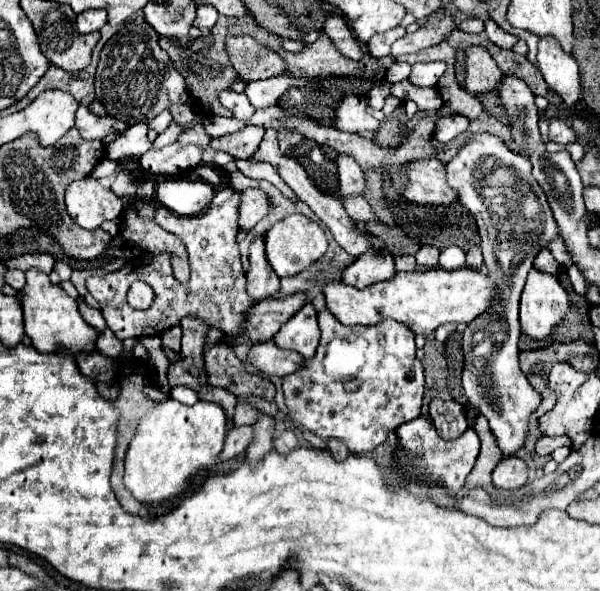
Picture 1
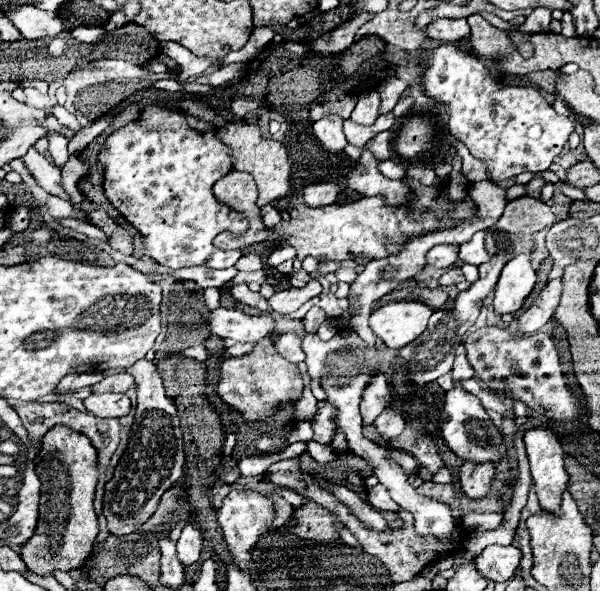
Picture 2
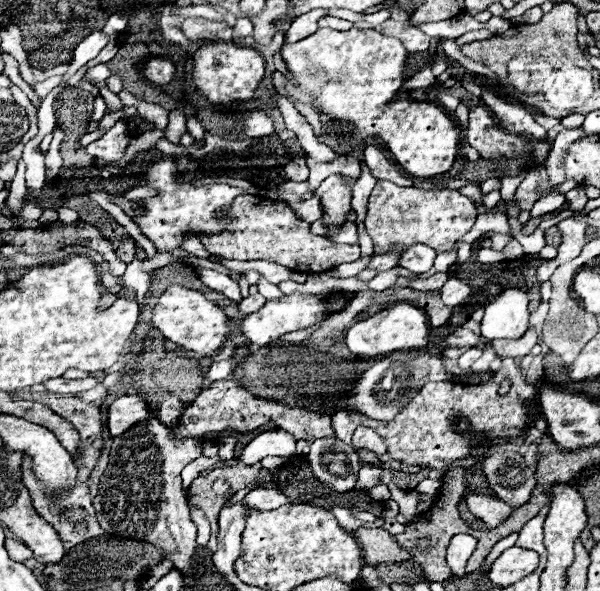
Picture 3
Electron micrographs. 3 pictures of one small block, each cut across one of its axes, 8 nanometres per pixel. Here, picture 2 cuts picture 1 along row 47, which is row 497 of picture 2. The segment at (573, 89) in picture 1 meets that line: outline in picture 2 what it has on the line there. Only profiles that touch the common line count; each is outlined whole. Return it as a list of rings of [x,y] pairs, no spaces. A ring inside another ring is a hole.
[[[532,428],[524,432],[524,444],[542,510],[560,512],[560,492],[568,488],[568,474],[558,438],[546,428]]]

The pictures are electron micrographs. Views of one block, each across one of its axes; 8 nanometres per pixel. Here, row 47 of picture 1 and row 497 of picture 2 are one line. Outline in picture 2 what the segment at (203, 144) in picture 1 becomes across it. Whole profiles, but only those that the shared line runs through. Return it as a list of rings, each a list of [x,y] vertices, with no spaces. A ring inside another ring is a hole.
[[[142,358],[126,368],[126,372],[136,378],[138,404],[128,448],[124,450],[124,456],[116,466],[112,480],[104,488],[104,514],[108,520],[108,530],[114,536],[124,536],[124,532],[134,532],[136,528],[140,528],[140,524],[144,524],[144,520],[148,520],[148,516],[156,512],[160,496],[182,476],[184,468],[180,420],[176,414],[176,406],[164,392],[162,378],[156,372],[156,364]]]

